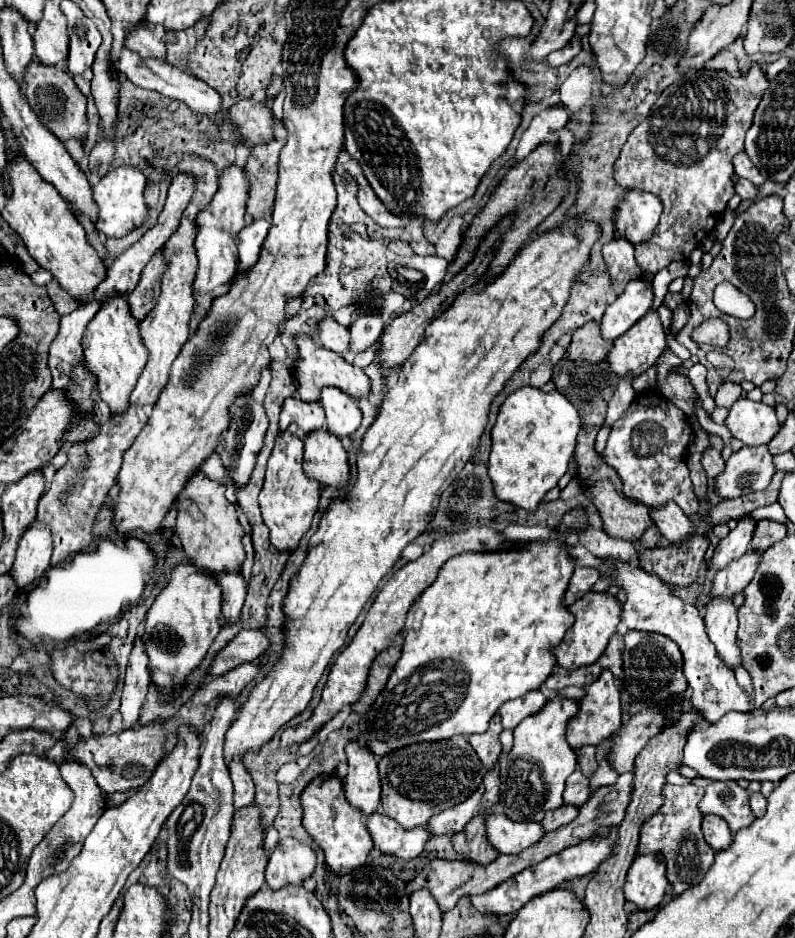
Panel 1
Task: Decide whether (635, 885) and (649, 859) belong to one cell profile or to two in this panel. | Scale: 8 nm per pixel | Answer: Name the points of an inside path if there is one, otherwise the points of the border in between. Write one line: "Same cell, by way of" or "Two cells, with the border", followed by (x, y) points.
Same cell, by way of (635, 876)

